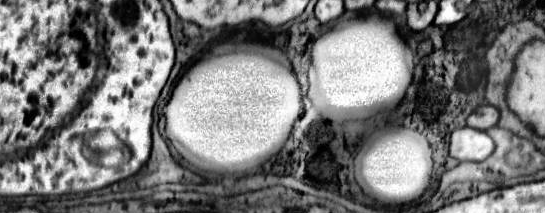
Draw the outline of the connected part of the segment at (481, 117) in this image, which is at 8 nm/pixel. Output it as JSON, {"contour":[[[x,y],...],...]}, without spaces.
{"contour":[[[482,105],[482,107],[478,107],[478,109],[466,119],[466,123],[468,123],[470,127],[474,127],[474,129],[486,131],[486,129],[498,125],[498,119],[500,119],[500,111],[498,111],[496,107],[492,107],[492,105]]]}

